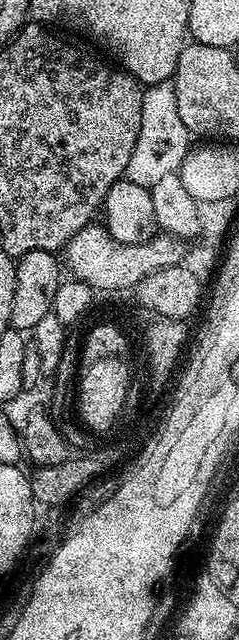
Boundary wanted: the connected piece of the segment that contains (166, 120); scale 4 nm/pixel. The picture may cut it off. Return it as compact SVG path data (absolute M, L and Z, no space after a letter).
M163 81L144 89L142 99L142 127L138 143L134 145L134 155L126 167L124 177L151 189L166 176L179 174L180 165L186 159L190 148L190 134L186 123L178 115L178 95L174 95L171 81Z

